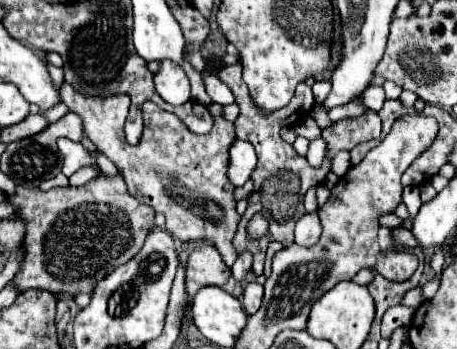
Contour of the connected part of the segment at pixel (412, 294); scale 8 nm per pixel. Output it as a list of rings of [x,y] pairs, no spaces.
[[[415,287],[411,291],[405,293],[405,299],[403,299],[403,305],[407,307],[419,307],[423,301],[423,293],[421,293],[421,287]]]

